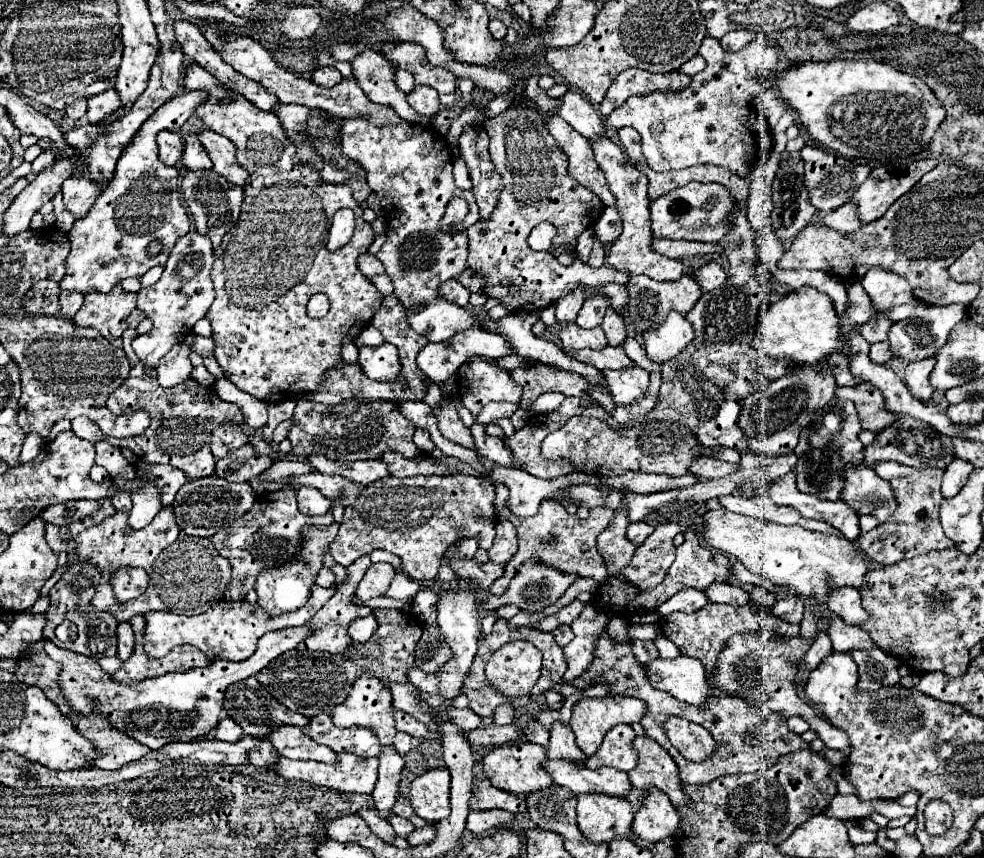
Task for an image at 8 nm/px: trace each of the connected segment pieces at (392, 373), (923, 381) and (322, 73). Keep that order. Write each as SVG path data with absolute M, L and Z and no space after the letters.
M390 343L378 347L360 347L360 365L362 371L374 381L394 381L400 373L398 351Z
M932 355L930 359L920 359L916 363L908 363L906 367L906 385L920 401L928 401L934 393L934 387L928 385L928 375L934 371L934 365L936 357Z
M318 67L312 71L312 83L322 85L322 87L334 87L342 81L342 75L336 67Z

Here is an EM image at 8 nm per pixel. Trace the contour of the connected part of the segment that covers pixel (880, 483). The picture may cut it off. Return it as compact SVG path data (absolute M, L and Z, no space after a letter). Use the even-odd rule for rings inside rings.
M844 467L844 487L840 493L840 501L856 511L856 515L874 515L880 523L884 523L896 511L896 499L888 481L880 479L872 467Z

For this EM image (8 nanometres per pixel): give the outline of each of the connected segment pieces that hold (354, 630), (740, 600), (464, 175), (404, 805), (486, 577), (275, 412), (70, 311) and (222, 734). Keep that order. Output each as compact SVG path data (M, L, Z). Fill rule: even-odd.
M368 615L364 619L354 619L348 627L348 635L354 639L354 641L368 641L372 637L372 633L376 631L376 619L374 615Z
M712 583L712 587L708 587L708 591L704 591L704 595L708 595L710 603L746 605L750 601L750 595L742 587L728 585L728 583Z
M458 157L458 159L454 161L454 179L456 179L456 185L458 185L460 189L470 189L470 187L472 187L470 175L468 175L468 167L466 167L466 163L462 161L462 157Z
M398 795L398 801L396 801L396 805L392 807L392 813L394 815L400 815L400 817L404 817L404 819L408 819L410 815L414 815L414 811L412 811L412 807L408 807L408 797L406 795Z
M444 553L444 559L460 579L470 581L472 585L476 585L480 589L488 589L504 573L502 563L492 563L492 561L478 563L474 557L472 559L456 559L456 557L450 557L448 553Z
M286 399L286 401L278 403L278 405L270 405L268 425L262 429L262 435L264 435L264 437L272 437L272 431L276 429L276 425L278 425L278 423L282 423L284 419L292 418L296 404L290 402L295 401L293 399ZM284 411L288 411L288 413L284 413Z
M62 291L60 293L60 305L62 305L62 315L66 319L74 317L74 313L82 307L84 295L80 291Z
M222 719L220 723L218 723L218 727L216 727L216 731L214 731L214 737L216 739L222 739L222 741L230 741L230 743L234 743L234 741L238 741L240 739L240 735L242 735L242 727L240 725L236 725L232 719Z

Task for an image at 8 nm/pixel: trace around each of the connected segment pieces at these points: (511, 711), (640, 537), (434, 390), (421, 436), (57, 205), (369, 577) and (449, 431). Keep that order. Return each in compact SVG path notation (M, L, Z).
M504 703L504 705L496 711L496 715L492 715L492 721L494 721L496 725L510 725L510 723L514 723L514 715L516 715L516 709L514 709L510 703Z
M636 521L636 523L630 523L630 525L628 525L626 537L628 537L636 547L640 547L640 545L648 539L648 535L650 535L652 531L654 531L652 525L648 525L648 523L644 523L644 521Z
M426 381L426 385L428 385L428 395L424 397L424 401L426 401L426 403L432 407L432 409L436 409L436 403L440 401L442 393L440 393L440 389L438 389L438 385L436 385L436 383Z
M416 429L416 433L414 433L414 443L416 443L416 447L418 447L420 451L426 451L426 453L430 453L430 451L434 449L434 443L430 441L430 435L428 435L426 429Z
M61 191L52 199L52 203L54 203L53 213L56 217L56 227L60 229L63 234L68 234L74 223L74 218L63 203Z
M374 563L368 567L366 575L358 583L356 597L360 601L368 601L372 597L382 597L386 589L390 587L392 579L396 575L396 569L390 563Z
M442 399L434 413L436 413L436 419L438 419L438 429L448 441L476 451L476 445L472 443L470 429L464 427L464 423L460 421L460 417L456 413L456 407L454 407L454 401L444 401Z

